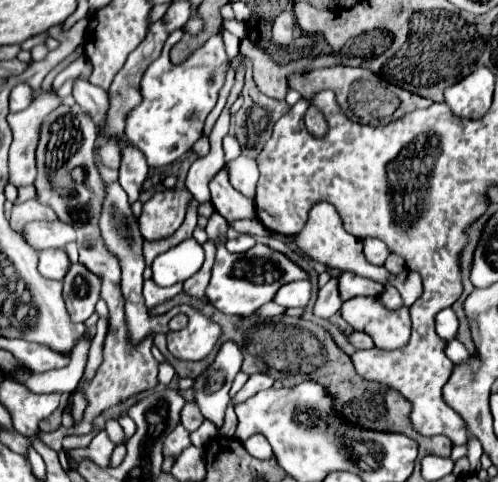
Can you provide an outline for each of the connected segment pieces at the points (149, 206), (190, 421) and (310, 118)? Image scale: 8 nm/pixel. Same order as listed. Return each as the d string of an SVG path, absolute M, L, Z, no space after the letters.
M162 190L152 194L140 214L140 232L144 240L162 240L174 234L184 222L190 202L190 190Z
M186 404L184 410L182 410L182 426L188 430L188 432L194 432L200 428L200 424L204 422L204 416L200 414L198 406L196 404Z
M310 106L310 108L308 108L307 114L304 118L305 126L311 134L314 134L313 136L320 138L326 134L328 125L325 117L322 113L316 111L314 106Z

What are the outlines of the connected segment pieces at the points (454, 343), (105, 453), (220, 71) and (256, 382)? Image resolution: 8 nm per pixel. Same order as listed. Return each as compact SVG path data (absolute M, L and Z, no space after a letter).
M450 340L450 344L446 346L446 354L448 354L448 358L454 362L454 364L464 364L464 362L468 362L470 360L470 352L466 350L466 346L462 344L462 342L458 342L458 340Z
M102 430L102 432L98 432L94 438L92 438L92 442L90 442L90 446L88 448L78 448L78 450L72 450L70 452L70 456L76 460L76 462L82 462L82 458L90 458L90 460L94 460L94 462L98 462L98 466L108 466L108 462L110 462L110 452L116 448L116 444L108 438L108 434Z
M176 30L168 36L160 58L146 68L140 80L142 102L126 116L124 134L134 146L138 146L146 154L148 166L166 166L190 152L194 142L202 136L204 120L216 106L218 92L224 86L226 72L230 68L230 58L224 50L222 34L212 36L186 62L172 64L170 50L180 38L182 30Z
M252 374L250 380L244 384L244 388L232 398L232 404L240 404L242 400L248 400L256 392L260 392L264 388L270 388L272 384L274 384L274 380L268 374Z

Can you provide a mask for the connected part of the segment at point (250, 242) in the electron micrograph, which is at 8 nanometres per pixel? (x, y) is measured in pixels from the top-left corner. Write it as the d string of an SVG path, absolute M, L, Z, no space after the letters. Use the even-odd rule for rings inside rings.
M240 234L238 238L226 242L226 250L228 250L228 252L236 252L236 254L240 254L240 252L250 250L254 244L256 244L256 240L254 240L252 236L248 236L248 234Z

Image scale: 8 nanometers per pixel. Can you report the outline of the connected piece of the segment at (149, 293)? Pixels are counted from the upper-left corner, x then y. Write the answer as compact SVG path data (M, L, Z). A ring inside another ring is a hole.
M151 278L146 279L143 284L143 297L148 309L152 309L170 298L174 298L182 290L182 284L174 284L170 288L158 286Z

